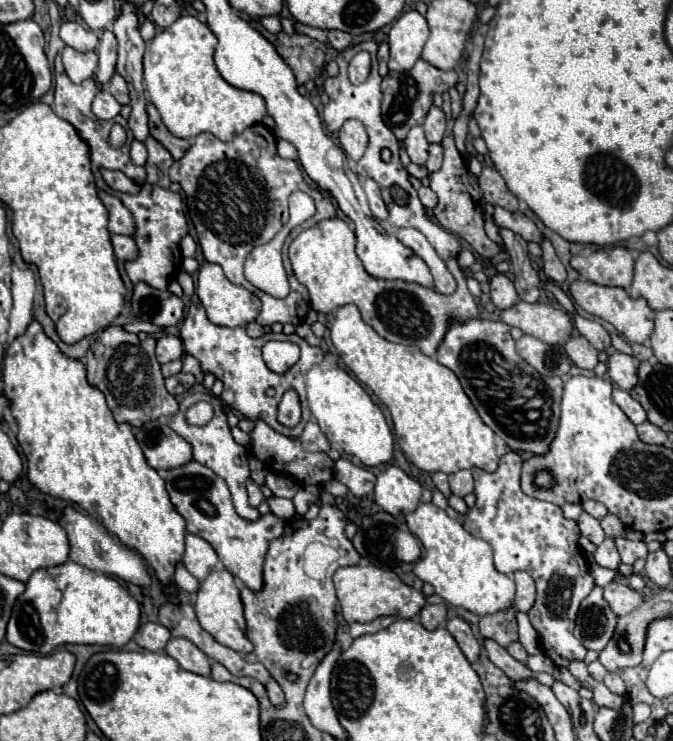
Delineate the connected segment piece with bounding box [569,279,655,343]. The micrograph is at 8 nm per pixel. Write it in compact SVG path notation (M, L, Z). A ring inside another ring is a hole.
M575 281L571 283L571 297L575 299L575 303L579 307L583 307L587 313L591 315L597 315L605 321L609 321L627 341L631 343L647 343L651 331L653 331L653 311L649 309L647 301L645 299L631 299L625 289L619 289L619 287L603 287L603 285L595 285L595 283L589 283L589 281Z

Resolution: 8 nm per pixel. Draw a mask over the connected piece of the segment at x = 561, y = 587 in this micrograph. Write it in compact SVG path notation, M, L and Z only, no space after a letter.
M509 451L499 459L499 467L493 473L485 473L479 469L473 469L473 477L475 477L475 497L477 503L473 509L469 509L469 513L465 515L463 527L473 535L473 537L481 537L483 541L487 541L493 549L493 561L495 561L495 569L501 573L515 573L515 571L527 571L537 585L537 601L529 611L529 619L531 625L535 627L535 631L539 633L541 639L541 649L543 653L559 667L569 667L571 661L583 661L587 649L583 647L583 643L579 639L575 639L573 635L573 627L575 627L575 617L579 611L579 603L591 593L593 589L593 577L589 575L587 569L587 561L581 553L581 549L577 547L577 539L579 539L579 527L575 521L565 519L561 513L561 507L547 503L547 501L539 501L533 499L529 495L525 495L519 487L519 475L521 475L521 465L523 459Z

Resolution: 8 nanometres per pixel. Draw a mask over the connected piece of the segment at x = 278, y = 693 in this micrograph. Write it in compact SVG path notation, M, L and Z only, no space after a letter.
M269 679L269 683L265 685L265 689L267 689L269 701L271 701L271 705L273 705L273 707L277 707L277 709L285 707L285 697L283 697L283 691L281 691L281 687L279 687L273 679Z

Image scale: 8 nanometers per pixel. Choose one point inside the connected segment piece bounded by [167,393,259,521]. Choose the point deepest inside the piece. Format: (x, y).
(213, 446)

